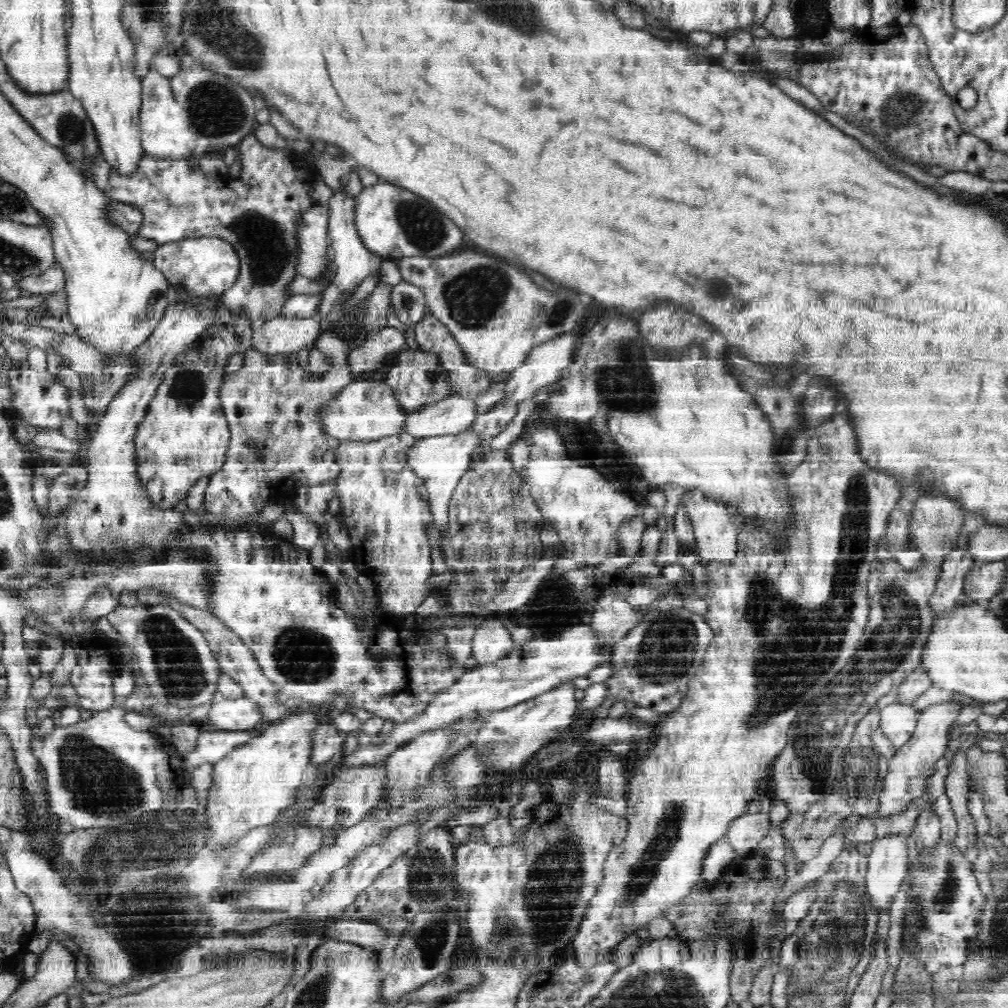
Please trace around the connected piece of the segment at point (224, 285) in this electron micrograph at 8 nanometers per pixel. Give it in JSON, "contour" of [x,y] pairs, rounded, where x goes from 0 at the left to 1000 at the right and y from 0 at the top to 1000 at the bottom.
{"contour":[[[193,234],[170,238],[153,247],[152,264],[163,271],[169,282],[177,282],[185,290],[220,292],[237,275],[239,260],[232,243],[214,234]]]}

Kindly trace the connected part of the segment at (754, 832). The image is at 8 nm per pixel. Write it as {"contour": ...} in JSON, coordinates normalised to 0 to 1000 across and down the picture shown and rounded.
{"contour":[[[737,806],[722,818],[719,830],[731,848],[748,843],[765,821],[761,807]]]}

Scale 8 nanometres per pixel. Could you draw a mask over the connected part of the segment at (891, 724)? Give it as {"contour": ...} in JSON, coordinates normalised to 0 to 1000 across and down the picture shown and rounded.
{"contour":[[[885,697],[873,705],[872,719],[883,733],[884,741],[893,744],[907,728],[912,705]]]}

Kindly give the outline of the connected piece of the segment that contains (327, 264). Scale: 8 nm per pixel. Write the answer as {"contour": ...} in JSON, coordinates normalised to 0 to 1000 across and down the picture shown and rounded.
{"contour":[[[322,200],[313,201],[307,205],[296,210],[294,220],[292,220],[291,233],[293,246],[295,246],[293,272],[316,282],[320,288],[325,288],[331,282],[331,276],[334,272],[334,262],[331,259],[332,252],[326,235],[326,203]]]}

